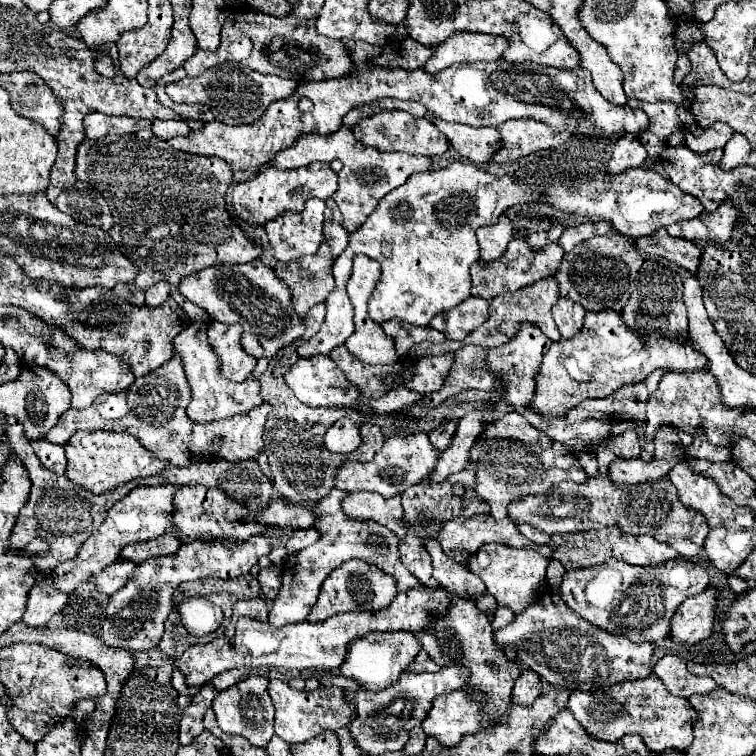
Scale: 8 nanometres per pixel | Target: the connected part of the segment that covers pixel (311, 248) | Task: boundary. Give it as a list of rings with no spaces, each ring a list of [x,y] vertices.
[[[308,199],[304,211],[288,211],[288,215],[280,215],[278,219],[272,219],[264,225],[276,259],[290,263],[306,255],[316,255],[322,243],[324,209],[324,201]]]

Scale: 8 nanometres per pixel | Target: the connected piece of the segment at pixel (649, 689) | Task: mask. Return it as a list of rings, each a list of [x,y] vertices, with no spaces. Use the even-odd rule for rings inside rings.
[[[654,673],[644,679],[622,681],[590,693],[576,691],[570,695],[568,709],[572,711],[574,719],[588,731],[590,737],[610,743],[622,739],[628,733],[636,733],[644,739],[650,751],[660,753],[664,749],[684,751],[694,739],[692,721],[696,719],[696,713],[692,711],[690,703],[686,703],[686,699],[682,697],[668,693],[660,677],[656,677]]]

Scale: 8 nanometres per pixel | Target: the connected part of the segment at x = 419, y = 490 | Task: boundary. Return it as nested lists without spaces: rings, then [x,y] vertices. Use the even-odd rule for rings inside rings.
[[[464,469],[456,475],[450,475],[444,483],[432,483],[430,481],[422,481],[414,487],[410,487],[408,491],[402,493],[402,507],[404,507],[404,515],[436,515],[436,527],[440,527],[446,519],[450,517],[472,517],[474,513],[488,513],[488,505],[480,499],[476,499],[476,495],[470,495],[470,491],[474,491],[474,479],[476,479],[476,473],[470,469]],[[462,483],[464,487],[470,487],[470,491],[462,497],[456,497],[452,487]]]

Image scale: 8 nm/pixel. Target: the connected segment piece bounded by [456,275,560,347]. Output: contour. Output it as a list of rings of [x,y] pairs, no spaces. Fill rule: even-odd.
[[[548,275],[540,281],[536,281],[532,287],[524,287],[512,295],[500,295],[496,299],[490,301],[490,315],[488,321],[478,327],[464,343],[456,343],[456,347],[468,345],[468,343],[476,343],[476,345],[486,345],[486,347],[498,347],[504,345],[512,333],[516,333],[518,323],[522,321],[530,321],[530,323],[538,323],[540,329],[544,331],[544,335],[548,335],[552,339],[552,315],[550,309],[552,305],[560,299],[560,289],[558,289],[558,281],[556,275]]]

